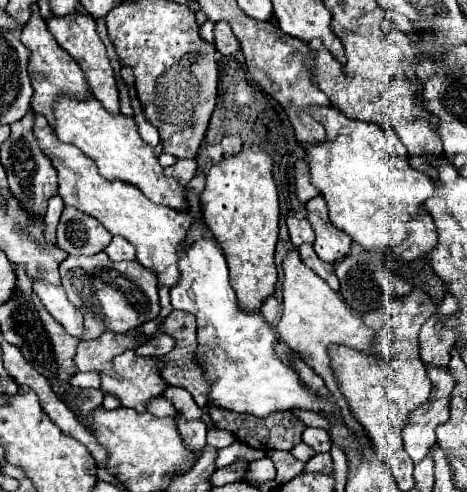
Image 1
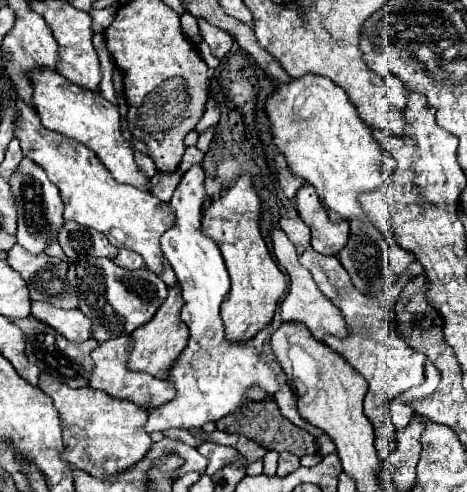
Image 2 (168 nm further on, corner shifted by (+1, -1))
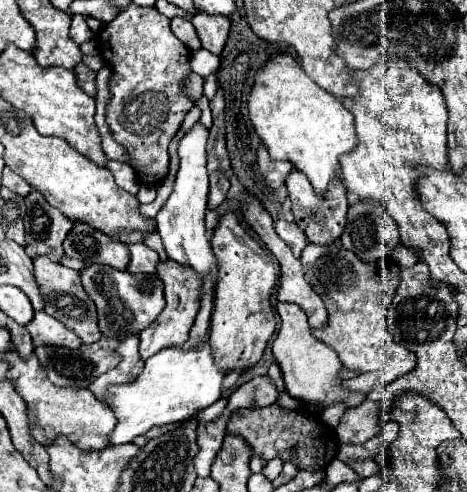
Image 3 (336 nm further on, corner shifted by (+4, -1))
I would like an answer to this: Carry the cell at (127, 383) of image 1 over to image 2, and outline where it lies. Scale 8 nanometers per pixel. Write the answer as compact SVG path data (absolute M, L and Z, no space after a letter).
M176 283L176 285L168 287L168 297L162 303L162 307L158 309L158 313L152 317L152 321L148 321L146 325L138 327L132 333L134 349L130 351L130 361L128 361L128 367L132 371L144 371L144 373L154 375L156 379L166 379L172 363L184 351L186 341L188 341L188 327L180 319L180 309L182 307L184 307L184 299L182 299L180 285Z

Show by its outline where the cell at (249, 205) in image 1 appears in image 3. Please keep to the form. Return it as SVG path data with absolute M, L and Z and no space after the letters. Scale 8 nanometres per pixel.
M233 211L225 213L213 229L211 247L219 261L219 275L215 285L215 307L211 315L209 341L215 363L223 371L253 367L271 335L275 333L275 315L271 307L271 293L279 279L279 267L271 255L241 227Z

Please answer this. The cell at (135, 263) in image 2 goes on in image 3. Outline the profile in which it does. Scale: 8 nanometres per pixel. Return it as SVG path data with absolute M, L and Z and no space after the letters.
M137 243L137 245L129 245L129 253L131 253L131 259L127 265L129 273L155 273L159 257L153 249L149 249L143 243Z

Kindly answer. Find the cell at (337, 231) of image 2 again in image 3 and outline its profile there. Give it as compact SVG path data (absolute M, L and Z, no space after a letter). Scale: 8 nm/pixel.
M293 171L287 177L287 189L289 189L289 199L293 203L293 215L295 215L295 223L299 227L303 227L307 239L311 243L317 245L329 245L333 241L337 241L343 233L345 221L347 221L347 199L345 199L345 187L341 181L333 181L327 195L319 197L315 195L309 179L301 173L301 171Z

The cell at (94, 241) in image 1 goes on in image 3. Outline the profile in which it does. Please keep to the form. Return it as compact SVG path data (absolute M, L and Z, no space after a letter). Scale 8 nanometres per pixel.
M75 223L63 243L65 255L79 259L87 265L101 263L115 269L125 269L129 263L127 245L109 239L101 231L89 227L87 223Z

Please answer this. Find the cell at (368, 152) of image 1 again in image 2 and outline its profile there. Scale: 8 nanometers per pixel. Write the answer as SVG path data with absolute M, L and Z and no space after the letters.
M302 75L300 79L292 79L288 83L278 85L276 91L266 99L264 109L266 109L268 127L270 127L274 145L286 157L290 171L294 175L302 177L306 183L310 183L316 189L328 215L334 221L342 221L342 219L368 221L368 217L364 215L364 211L358 203L358 193L374 191L384 181L384 173L380 171L382 151L380 151L380 145L376 143L370 127L364 121L360 121L346 91L342 87L334 85L328 77Z

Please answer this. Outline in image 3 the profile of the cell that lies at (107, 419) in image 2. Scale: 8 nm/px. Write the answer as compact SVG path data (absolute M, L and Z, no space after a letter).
M17 351L7 357L9 363L9 377L15 381L17 391L27 401L29 417L33 417L33 437L41 443L55 443L57 437L67 437L75 447L81 451L101 451L109 447L109 435L117 425L117 417L113 411L97 401L89 389L69 389L69 387L55 387L49 379L43 379L43 367L35 355L29 359L21 359Z

